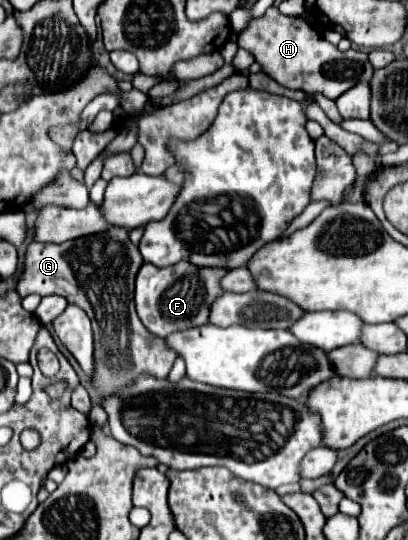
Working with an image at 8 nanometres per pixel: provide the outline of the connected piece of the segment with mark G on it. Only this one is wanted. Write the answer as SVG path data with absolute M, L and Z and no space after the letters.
M110 227L98 235L78 237L60 245L30 243L24 253L24 267L16 283L20 297L36 293L60 295L86 311L94 331L94 375L96 395L110 395L126 383L134 383L140 373L166 379L176 353L166 347L162 337L152 335L138 319L134 309L134 279L144 259L138 245L130 243L128 229Z

